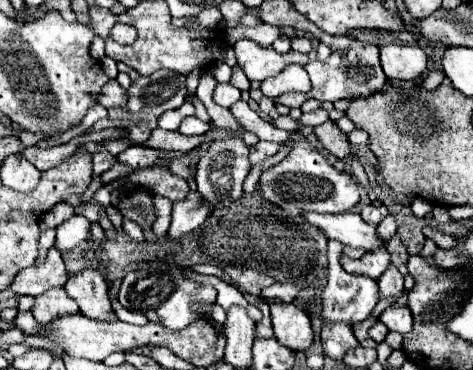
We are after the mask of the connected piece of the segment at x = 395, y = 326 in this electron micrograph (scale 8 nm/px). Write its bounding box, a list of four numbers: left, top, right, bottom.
[380,306,412,334]

